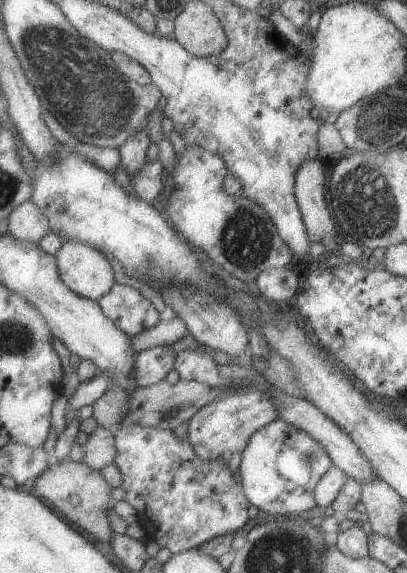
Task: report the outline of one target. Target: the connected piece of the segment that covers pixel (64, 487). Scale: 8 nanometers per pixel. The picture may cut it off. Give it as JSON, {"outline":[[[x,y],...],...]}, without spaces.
{"outline":[[[65,458],[57,466],[50,466],[30,486],[41,499],[50,504],[62,517],[70,520],[74,526],[87,530],[98,540],[110,543],[115,537],[112,524],[108,520],[108,510],[116,512],[116,501],[112,499],[112,488],[102,471],[91,467],[85,461]]]}

